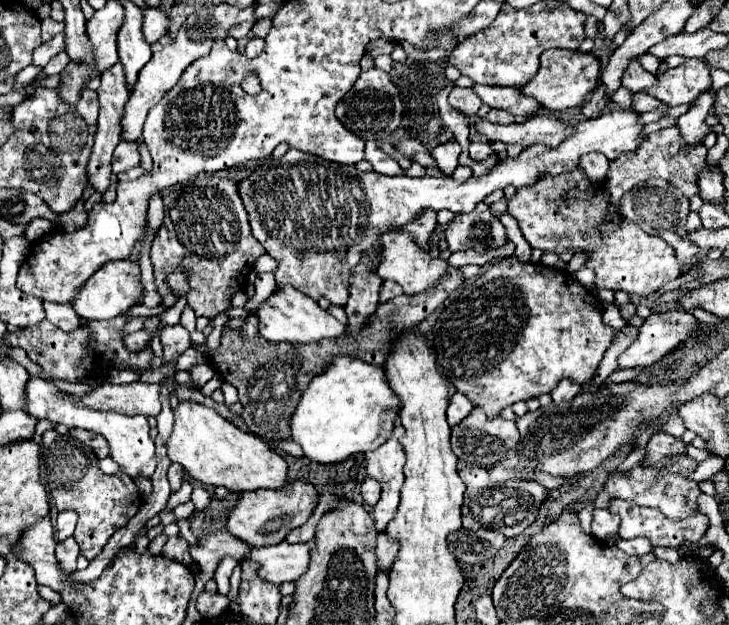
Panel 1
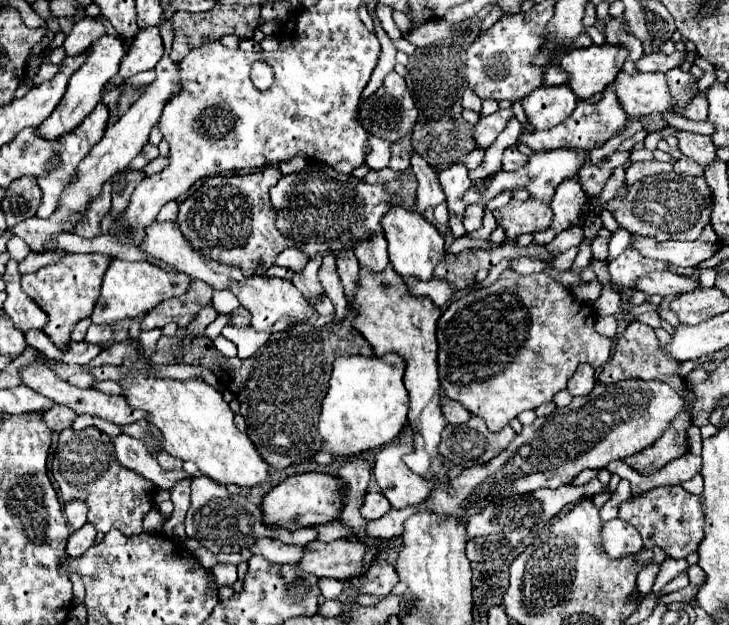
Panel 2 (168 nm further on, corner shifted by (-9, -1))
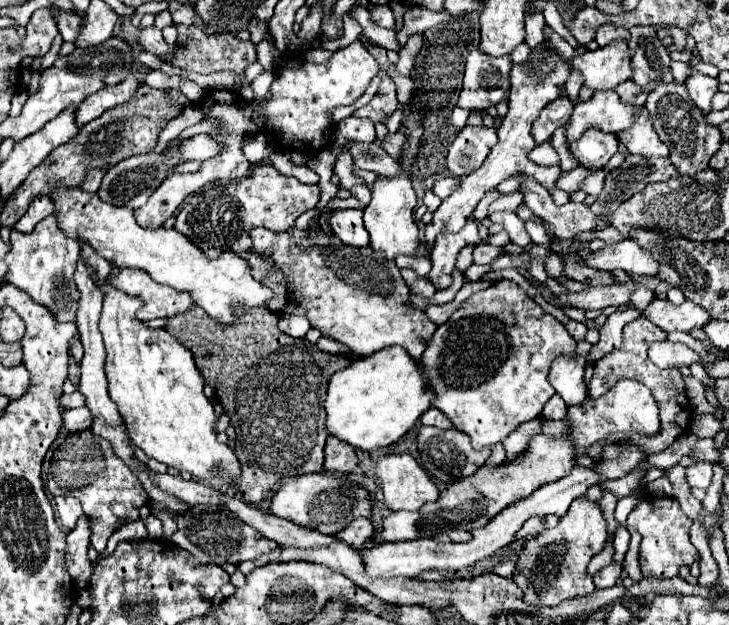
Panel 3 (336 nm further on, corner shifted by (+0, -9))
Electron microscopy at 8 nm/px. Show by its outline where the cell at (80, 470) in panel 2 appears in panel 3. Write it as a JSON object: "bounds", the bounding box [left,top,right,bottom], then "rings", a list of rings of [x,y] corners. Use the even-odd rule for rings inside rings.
{"bounds":[46,430,150,554],"rings":[[[90,430],[68,434],[54,450],[46,476],[46,488],[54,498],[74,496],[82,502],[84,516],[90,520],[90,542],[100,554],[106,550],[108,538],[120,528],[120,522],[128,524],[138,520],[138,510],[150,500],[136,474],[122,460],[118,460],[118,456],[114,456],[110,442]]]}

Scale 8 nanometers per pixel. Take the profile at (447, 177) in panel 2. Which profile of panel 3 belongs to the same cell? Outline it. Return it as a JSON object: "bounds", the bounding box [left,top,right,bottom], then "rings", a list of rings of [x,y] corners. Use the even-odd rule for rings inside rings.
{"bounds":[428,221,480,290],"rings":[[[468,221],[466,225],[458,233],[444,232],[442,236],[438,236],[438,240],[434,242],[432,248],[432,270],[428,280],[440,290],[440,288],[448,288],[452,284],[450,272],[456,266],[456,256],[458,252],[472,244],[476,246],[480,242],[478,228],[474,221]]]}

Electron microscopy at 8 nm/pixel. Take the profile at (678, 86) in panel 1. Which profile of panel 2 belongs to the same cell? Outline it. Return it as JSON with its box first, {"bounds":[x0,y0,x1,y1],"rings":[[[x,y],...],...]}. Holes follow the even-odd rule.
{"bounds":[613,72,673,118],"rings":[[[619,72],[613,82],[613,90],[621,108],[631,118],[643,118],[651,112],[665,112],[673,104],[665,74]]]}

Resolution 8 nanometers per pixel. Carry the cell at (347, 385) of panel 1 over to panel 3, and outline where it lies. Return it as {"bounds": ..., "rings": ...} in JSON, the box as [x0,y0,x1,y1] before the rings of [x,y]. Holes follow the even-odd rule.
{"bounds":[324,346,432,450],"rings":[[[390,346],[334,372],[324,400],[326,430],[330,436],[358,450],[378,450],[402,438],[418,416],[430,408],[430,400],[432,392],[424,384],[418,362],[402,346]]]}

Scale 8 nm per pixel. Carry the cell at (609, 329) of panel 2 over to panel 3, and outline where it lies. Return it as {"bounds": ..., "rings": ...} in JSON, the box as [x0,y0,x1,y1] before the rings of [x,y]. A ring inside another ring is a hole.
{"bounds":[548,340,592,406],"rings":[[[582,340],[578,342],[578,358],[560,356],[552,362],[548,380],[568,406],[578,406],[588,398],[588,388],[584,382],[584,364],[590,348],[592,344]]]}

